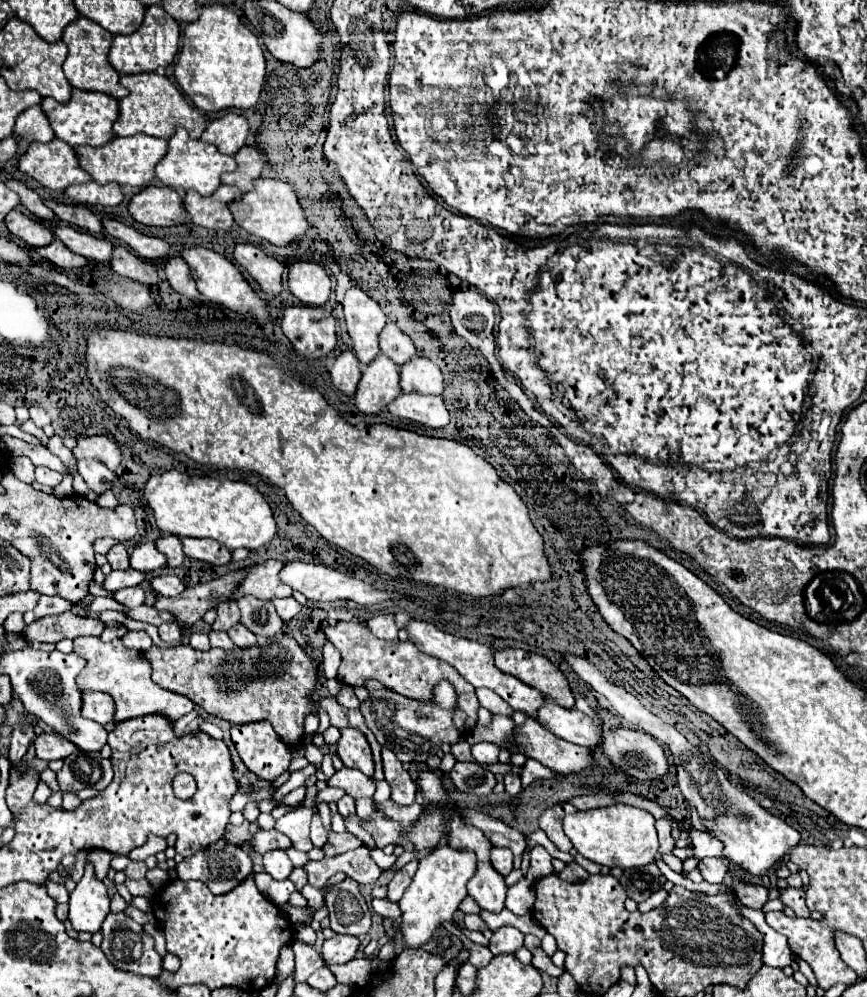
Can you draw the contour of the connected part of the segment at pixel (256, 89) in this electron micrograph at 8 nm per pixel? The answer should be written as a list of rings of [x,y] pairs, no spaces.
[[[221,4],[203,8],[197,22],[187,24],[183,46],[175,62],[175,78],[183,92],[203,112],[219,112],[225,108],[247,110],[259,100],[265,78],[265,56],[257,36]]]

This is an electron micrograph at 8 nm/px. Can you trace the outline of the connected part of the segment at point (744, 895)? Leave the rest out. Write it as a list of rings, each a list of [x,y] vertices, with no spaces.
[[[731,872],[731,886],[733,890],[737,892],[737,898],[743,906],[747,908],[753,908],[753,910],[761,910],[763,904],[769,900],[767,898],[767,888],[763,886],[755,886],[755,884],[749,884],[749,882],[739,882],[739,878],[735,878],[735,874]]]

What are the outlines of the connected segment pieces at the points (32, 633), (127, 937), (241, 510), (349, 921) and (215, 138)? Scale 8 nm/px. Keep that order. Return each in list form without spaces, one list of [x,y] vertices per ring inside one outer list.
[[[63,612],[57,616],[45,616],[35,620],[33,624],[25,626],[21,636],[29,642],[53,642],[59,640],[75,640],[79,636],[99,636],[103,632],[103,622],[95,618],[81,618],[71,612]]]
[[[125,912],[109,914],[105,918],[105,922],[103,922],[101,932],[103,932],[101,950],[105,952],[105,956],[109,958],[109,962],[115,968],[121,968],[121,970],[127,970],[127,972],[135,972],[135,974],[143,974],[143,976],[153,976],[153,978],[157,978],[163,972],[161,956],[153,948],[153,938],[143,930],[141,924],[137,924],[131,918],[127,918]]]
[[[169,470],[161,476],[153,476],[147,482],[145,500],[153,510],[161,532],[175,534],[181,538],[213,538],[225,544],[229,550],[255,550],[259,546],[269,544],[277,532],[269,504],[259,494],[259,490],[247,482],[217,480],[209,476],[201,478]]]
[[[351,878],[329,888],[325,892],[325,904],[329,908],[331,930],[337,934],[361,936],[371,928],[371,914],[365,898],[359,892],[359,884]]]
[[[229,112],[229,114],[213,120],[205,128],[201,140],[203,142],[211,142],[223,154],[233,156],[233,154],[237,154],[245,146],[247,134],[249,134],[249,124],[247,124],[245,116]]]

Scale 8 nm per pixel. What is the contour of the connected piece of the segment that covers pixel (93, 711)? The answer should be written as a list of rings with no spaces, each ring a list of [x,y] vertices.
[[[83,690],[81,692],[81,714],[83,718],[95,720],[99,724],[109,724],[113,722],[113,714],[115,714],[115,704],[111,702],[109,694],[105,692],[95,692],[95,690]]]

